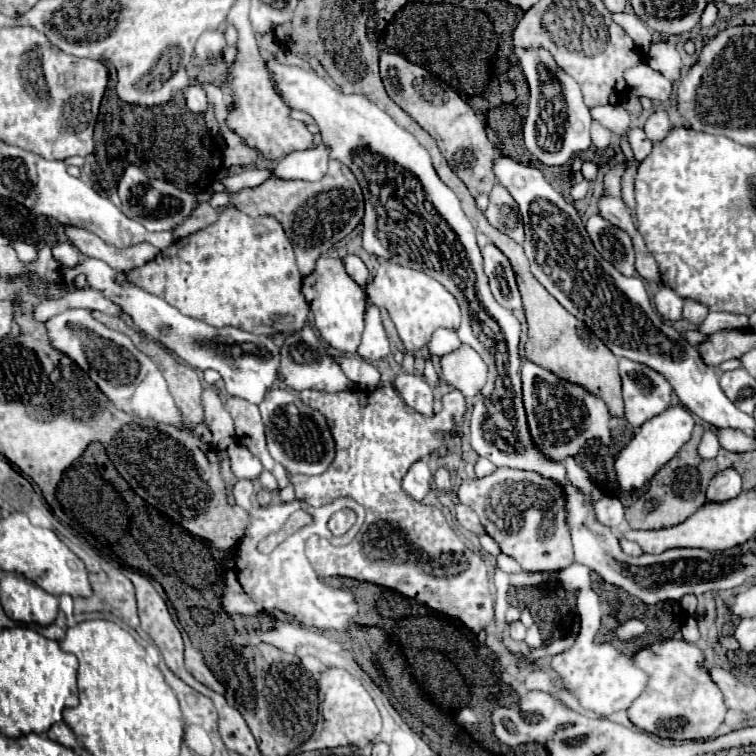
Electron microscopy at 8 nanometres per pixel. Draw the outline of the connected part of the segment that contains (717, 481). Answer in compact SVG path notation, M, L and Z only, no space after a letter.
M735 469L717 473L707 489L707 501L727 501L741 493L741 475Z

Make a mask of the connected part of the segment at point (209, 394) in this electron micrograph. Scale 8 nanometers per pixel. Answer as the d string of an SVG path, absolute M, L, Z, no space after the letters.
M203 389L201 405L205 411L205 425L213 435L211 445L217 451L227 449L227 445L235 441L235 429L233 429L233 419L227 413L225 405L221 403L217 389Z

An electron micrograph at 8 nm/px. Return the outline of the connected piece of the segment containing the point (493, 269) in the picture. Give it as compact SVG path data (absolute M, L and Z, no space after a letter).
M493 243L481 249L485 259L485 275L489 277L491 291L499 305L507 309L521 307L521 295L515 281L515 271L509 263L509 259L503 255L501 249L497 249Z

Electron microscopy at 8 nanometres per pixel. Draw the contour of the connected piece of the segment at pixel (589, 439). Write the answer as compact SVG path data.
M523 361L521 379L531 435L535 443L539 443L539 447L543 447L543 451L547 451L551 459L563 461L567 455L581 455L585 451L585 445L591 443L609 445L611 415L607 411L607 405L599 397L587 395L583 387L575 387L573 383L567 383L551 375L551 371L531 361Z

